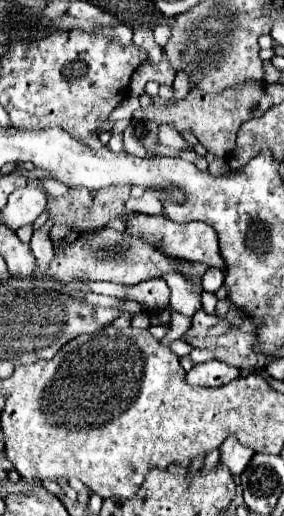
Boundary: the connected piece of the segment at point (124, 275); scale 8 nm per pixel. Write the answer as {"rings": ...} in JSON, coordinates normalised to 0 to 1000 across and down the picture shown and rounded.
{"rings":[[[370,442],[349,453],[335,453],[327,461],[278,461],[250,477],[215,481],[215,488],[194,488],[194,500],[173,512],[173,523],[151,527],[130,516],[123,527],[109,531],[109,539],[123,539],[123,543],[194,539],[222,550],[299,539],[299,543],[377,543],[377,547],[461,554],[461,550],[489,550],[504,543],[567,539],[588,527],[623,527],[630,512],[644,512],[644,508],[658,508],[658,504],[595,500],[574,488],[560,488],[518,473],[496,473],[489,465],[475,465],[433,450],[405,450],[391,442]]]}

